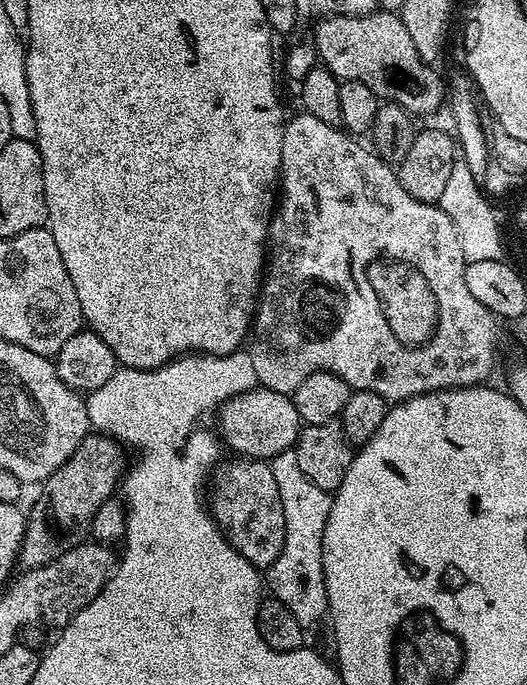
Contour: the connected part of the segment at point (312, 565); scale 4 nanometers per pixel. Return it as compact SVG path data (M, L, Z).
M295 447L272 457L270 463L274 483L278 486L278 498L282 498L284 545L280 556L267 569L266 588L272 591L269 592L271 599L290 606L290 614L294 614L300 625L308 630L311 624L318 623L323 616L325 619L330 612L324 581L322 538L330 518L333 493L322 490L322 486L314 486L314 482L306 478L306 473L298 466Z

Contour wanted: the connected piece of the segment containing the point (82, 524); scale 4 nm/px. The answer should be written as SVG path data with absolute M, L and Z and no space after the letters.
M89 434L70 454L70 458L54 474L43 481L44 493L36 504L32 516L27 517L22 546L21 569L30 569L54 562L72 547L85 543L92 530L92 519L102 502L113 499L115 490L126 472L124 452L119 440L103 434Z

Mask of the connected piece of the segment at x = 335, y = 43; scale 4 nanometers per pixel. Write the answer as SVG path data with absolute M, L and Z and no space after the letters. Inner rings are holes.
M373 10L363 16L329 15L316 28L314 47L323 67L331 70L336 79L353 80L370 86L384 102L399 102L413 114L432 112L446 100L446 84L435 72L433 65L423 60L414 50L410 30L400 21L395 11Z

